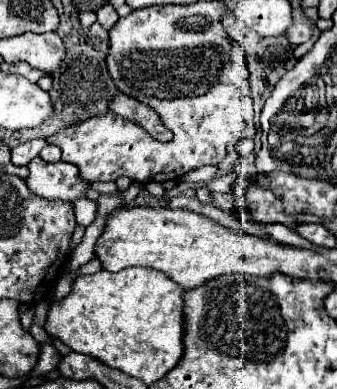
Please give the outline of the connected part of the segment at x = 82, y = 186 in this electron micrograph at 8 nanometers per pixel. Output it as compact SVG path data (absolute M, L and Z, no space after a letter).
M34 157L28 163L28 169L30 175L26 183L30 191L50 201L74 203L76 199L86 197L86 191L90 189L90 183L78 177L78 167L64 161L46 163L42 161L42 157Z

